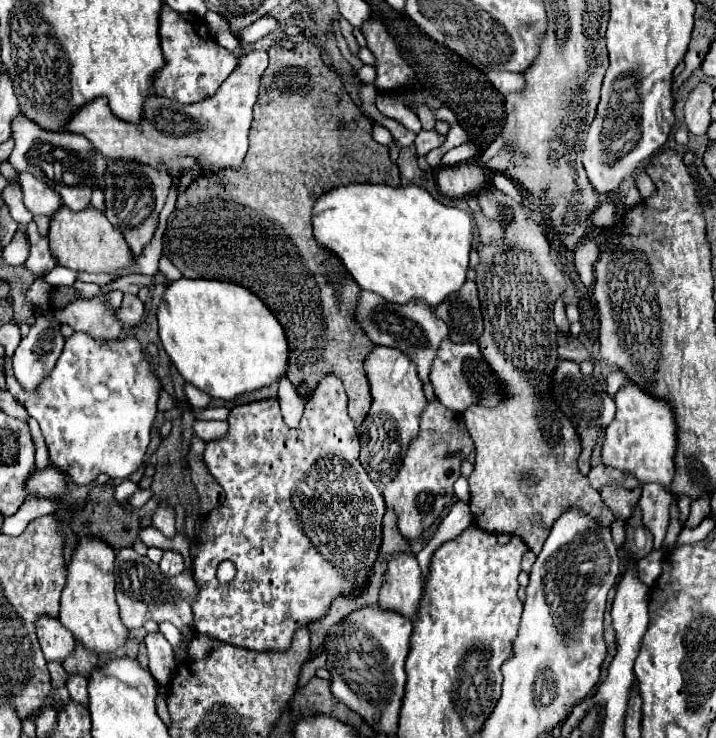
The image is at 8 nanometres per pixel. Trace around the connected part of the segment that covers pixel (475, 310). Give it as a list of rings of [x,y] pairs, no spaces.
[[[467,280],[459,294],[449,296],[435,308],[435,314],[449,326],[453,342],[477,342],[483,334],[483,318],[475,282]]]

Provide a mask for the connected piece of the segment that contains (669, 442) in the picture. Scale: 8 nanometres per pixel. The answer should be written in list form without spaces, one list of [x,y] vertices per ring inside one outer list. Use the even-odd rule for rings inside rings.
[[[627,378],[627,384],[615,394],[617,416],[607,426],[601,450],[601,462],[609,468],[635,476],[641,484],[657,482],[669,486],[675,478],[675,450],[677,450],[677,422],[675,408],[659,396],[639,390]]]

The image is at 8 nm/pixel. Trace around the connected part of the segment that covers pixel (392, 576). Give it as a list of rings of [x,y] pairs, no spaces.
[[[405,554],[393,558],[389,562],[387,580],[379,592],[379,606],[411,620],[417,614],[421,596],[423,580],[417,558]]]

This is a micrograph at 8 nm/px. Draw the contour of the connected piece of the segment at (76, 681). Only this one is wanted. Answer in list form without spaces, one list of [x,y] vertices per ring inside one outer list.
[[[69,676],[67,680],[67,690],[71,694],[71,698],[83,706],[87,706],[89,702],[89,694],[87,694],[87,678],[83,676]]]

